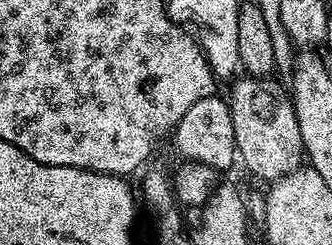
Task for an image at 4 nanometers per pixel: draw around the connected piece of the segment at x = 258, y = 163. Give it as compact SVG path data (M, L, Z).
M244 74L232 86L230 103L239 163L248 167L250 175L267 182L278 181L301 167L306 160L304 143L298 130L296 111L292 108L292 99L285 85L276 78L257 78Z

